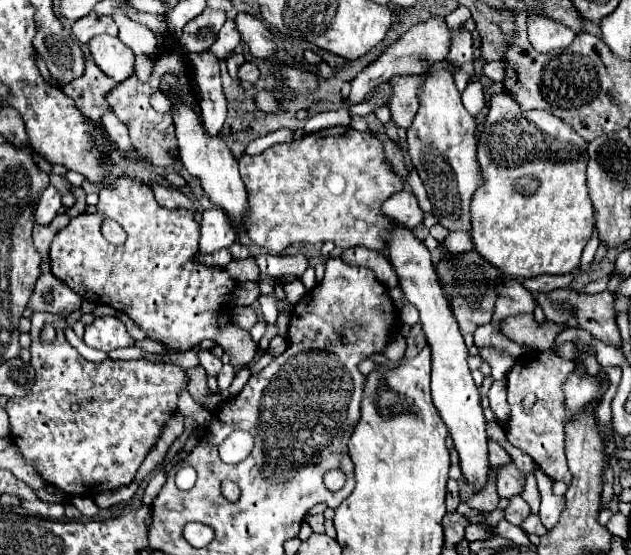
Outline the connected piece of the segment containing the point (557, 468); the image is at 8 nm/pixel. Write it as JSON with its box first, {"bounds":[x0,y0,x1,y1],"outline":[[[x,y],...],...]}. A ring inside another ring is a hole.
{"bounds":[506,351,576,485],"outline":[[[530,351],[524,353],[514,367],[506,375],[506,389],[508,389],[508,403],[510,403],[510,421],[506,425],[506,437],[508,441],[528,453],[534,463],[552,479],[552,481],[564,481],[570,485],[572,473],[566,465],[566,453],[564,453],[564,427],[572,419],[572,413],[566,411],[564,405],[564,391],[562,385],[566,379],[576,371],[574,361],[568,361],[554,351]],[[528,393],[534,393],[538,403],[532,407],[524,407],[522,401]]]}

